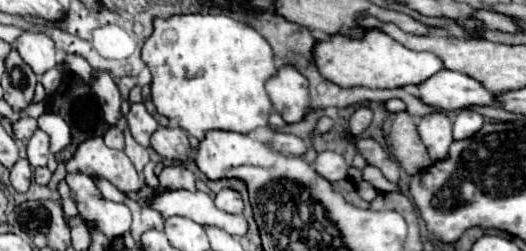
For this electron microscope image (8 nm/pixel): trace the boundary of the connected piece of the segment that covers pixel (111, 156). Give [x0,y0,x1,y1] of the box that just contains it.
[66,138,144,192]

